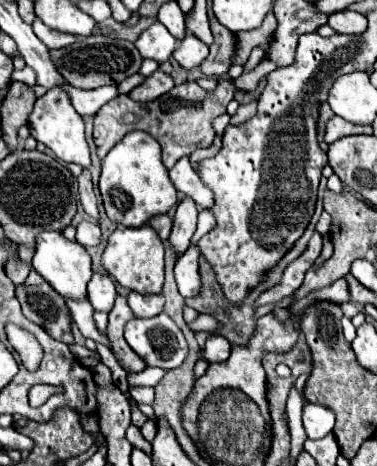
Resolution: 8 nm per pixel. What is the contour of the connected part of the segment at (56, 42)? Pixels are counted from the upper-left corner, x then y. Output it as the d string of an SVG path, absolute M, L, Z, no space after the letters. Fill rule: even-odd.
M39 18L33 22L33 32L37 34L37 38L39 38L49 50L65 48L65 46L69 46L69 44L73 44L73 42L77 40L77 36L73 36L73 34L65 34L65 32L47 28Z

